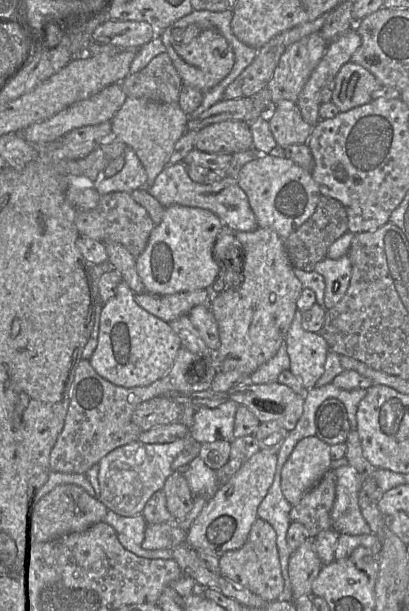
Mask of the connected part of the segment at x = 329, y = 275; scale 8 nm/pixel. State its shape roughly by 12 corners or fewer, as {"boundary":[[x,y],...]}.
{"boundary":[[349,256],[325,257],[314,271],[324,278],[324,308],[342,299],[351,278]]}

